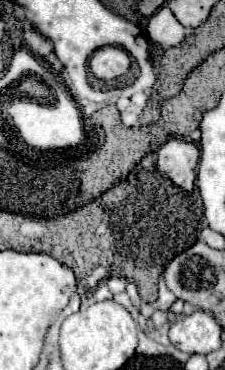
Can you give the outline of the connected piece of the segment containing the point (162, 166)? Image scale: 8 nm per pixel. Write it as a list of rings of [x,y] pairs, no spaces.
[[[169,138],[157,150],[157,170],[185,192],[193,192],[199,146],[183,138]]]

